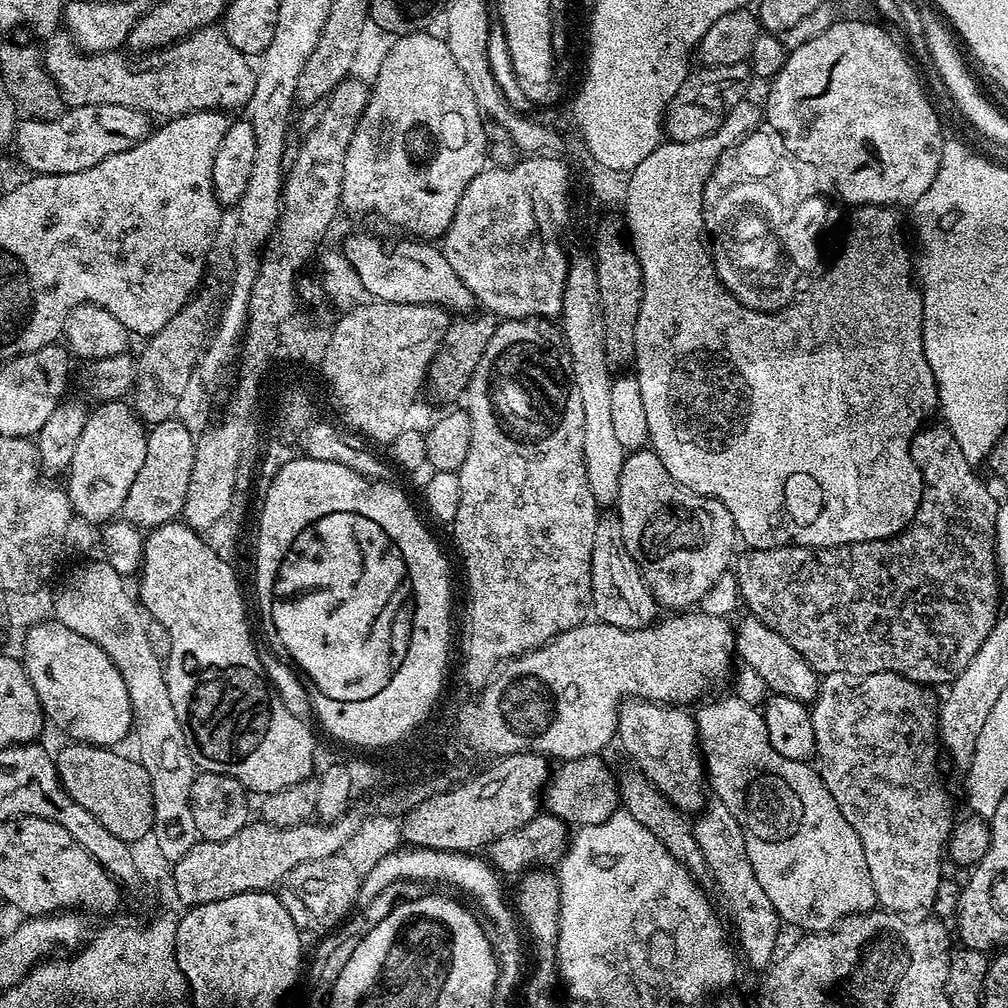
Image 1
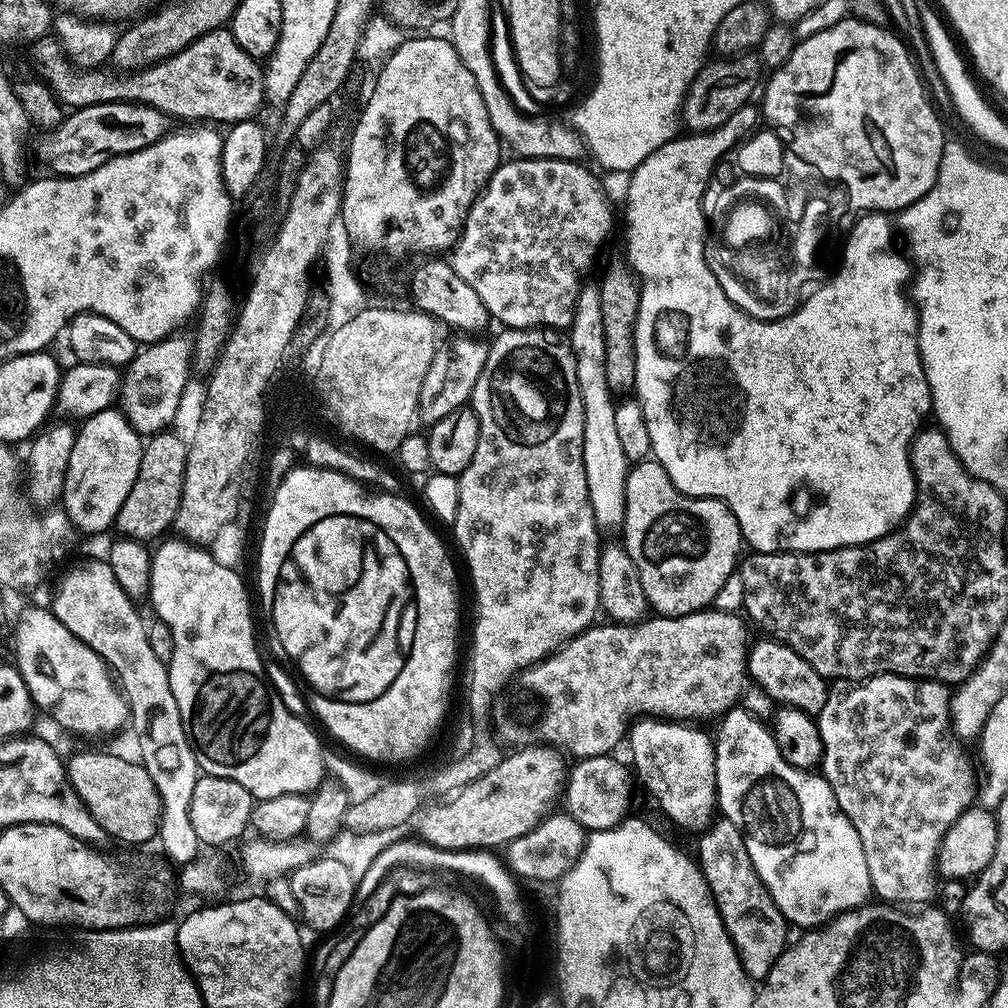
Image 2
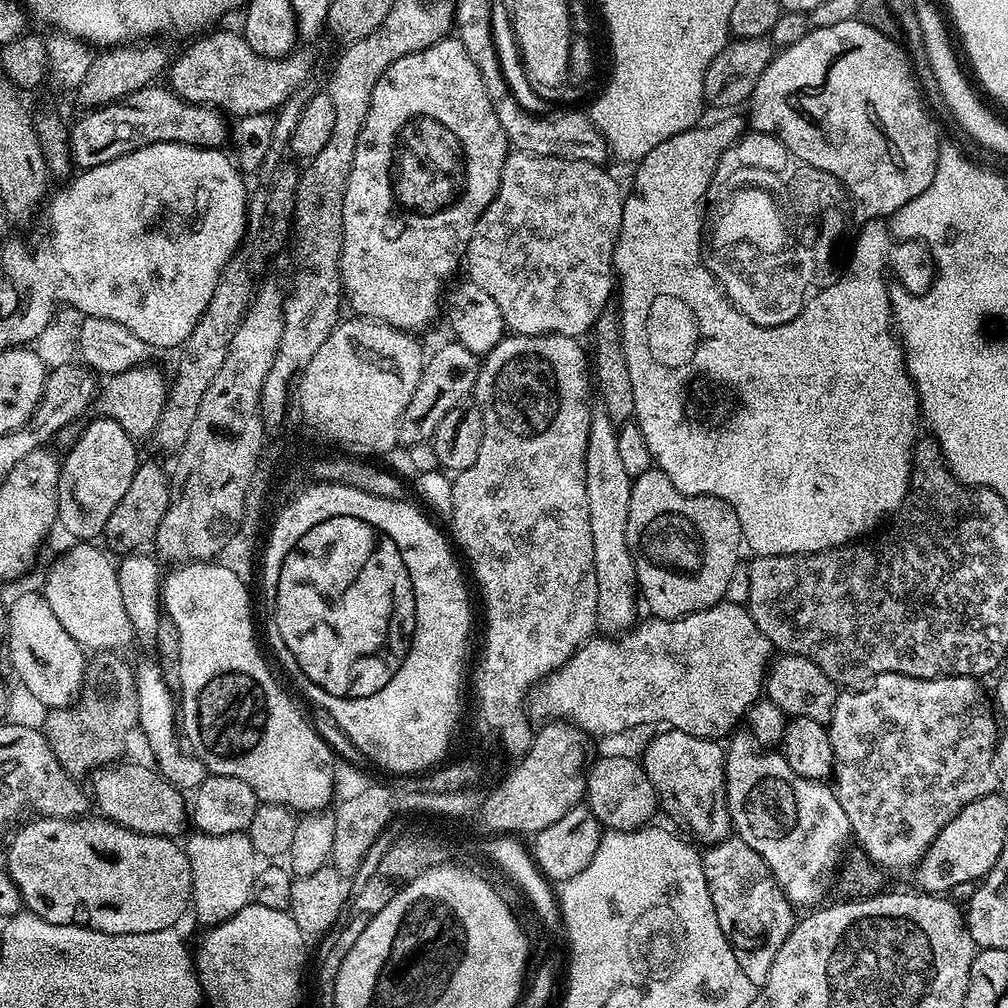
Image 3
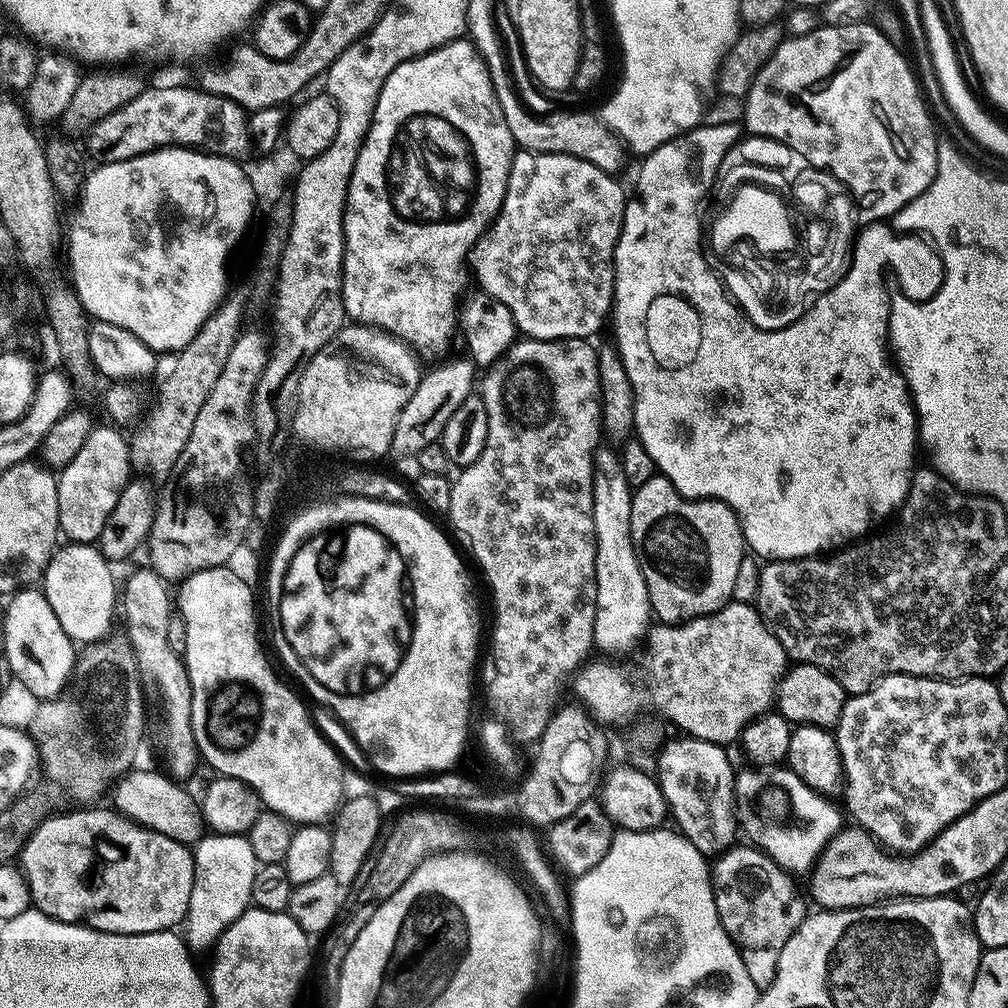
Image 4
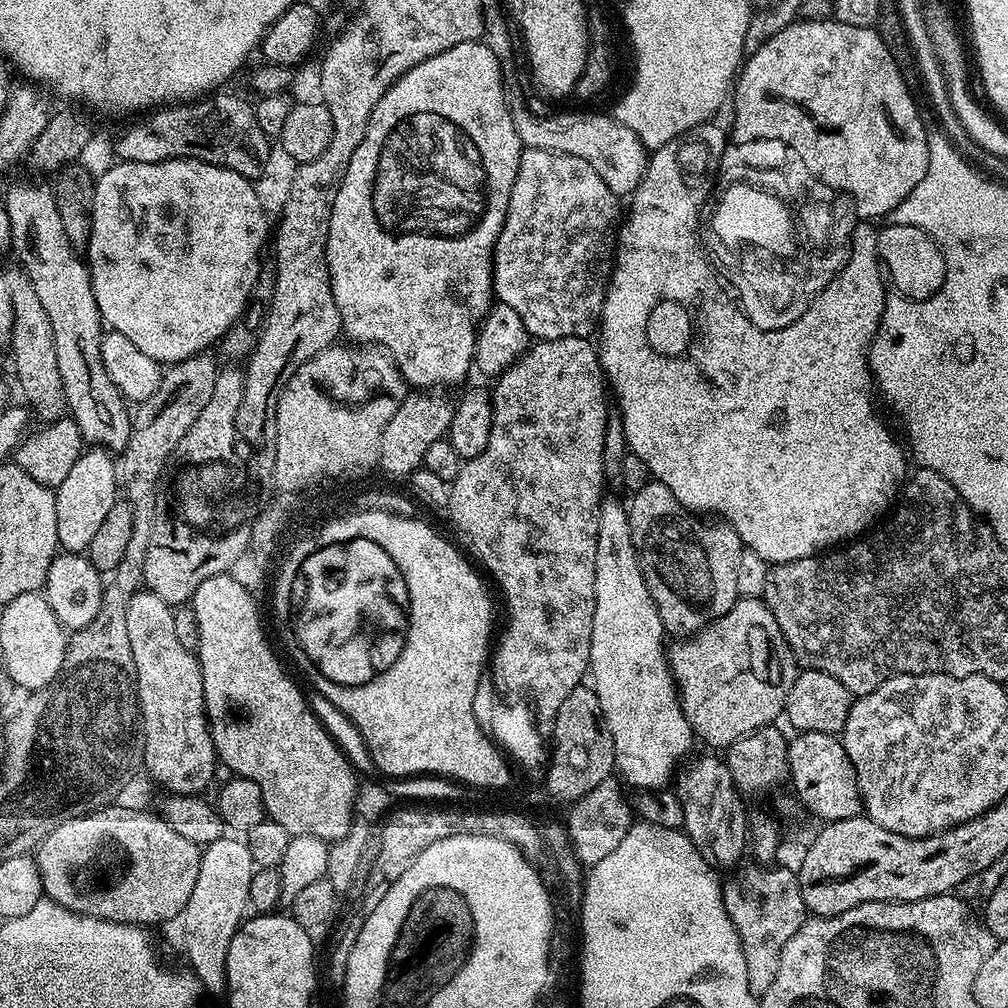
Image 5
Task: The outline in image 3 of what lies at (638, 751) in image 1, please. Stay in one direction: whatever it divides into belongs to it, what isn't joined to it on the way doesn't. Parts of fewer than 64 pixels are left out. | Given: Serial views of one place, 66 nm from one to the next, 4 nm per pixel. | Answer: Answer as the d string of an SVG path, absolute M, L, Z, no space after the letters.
M660 730L642 755L644 773L653 783L659 807L674 819L681 820L688 827L687 835L693 841L701 840L704 846L722 843L733 831L724 781L724 754L725 749L715 740L703 740L675 730Z

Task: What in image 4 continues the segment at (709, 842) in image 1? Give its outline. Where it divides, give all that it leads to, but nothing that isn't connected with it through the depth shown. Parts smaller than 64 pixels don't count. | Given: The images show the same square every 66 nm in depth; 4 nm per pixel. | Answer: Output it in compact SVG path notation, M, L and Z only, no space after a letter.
M733 846L728 851L721 852L711 865L714 906L718 906L718 918L726 934L739 950L742 962L746 962L746 970L754 981L754 986L757 990L763 990L774 982L774 974L778 970L778 958L782 955L782 946L790 942L790 934L794 934L794 930L798 930L798 926L804 921L806 909L804 909L804 900L800 897L795 882L792 881L795 879L780 865L775 864L768 857L767 852L755 846L740 847Z

